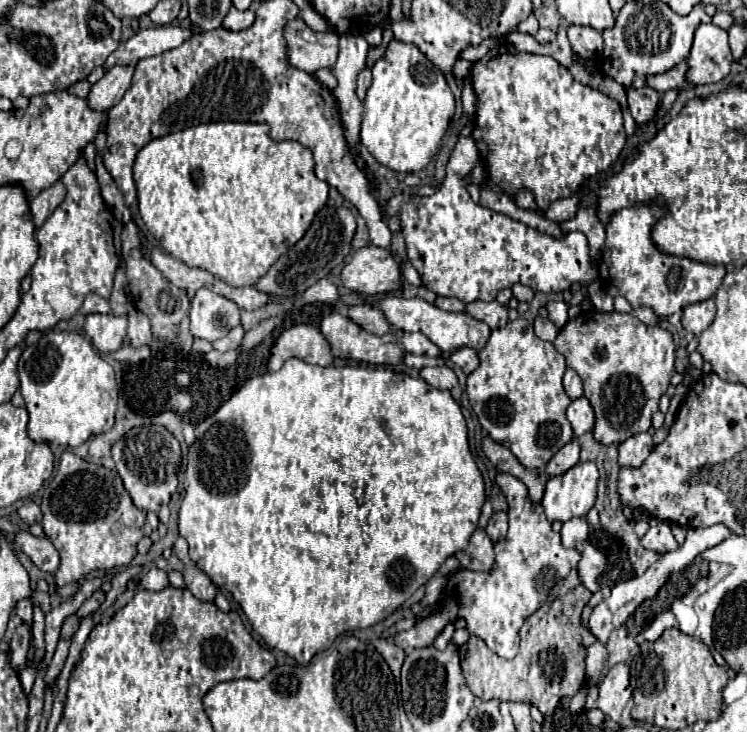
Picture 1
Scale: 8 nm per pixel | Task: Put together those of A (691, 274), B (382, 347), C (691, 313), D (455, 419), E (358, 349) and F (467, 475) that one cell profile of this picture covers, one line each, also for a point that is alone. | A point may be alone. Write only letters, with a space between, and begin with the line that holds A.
A
B E
C
D F

